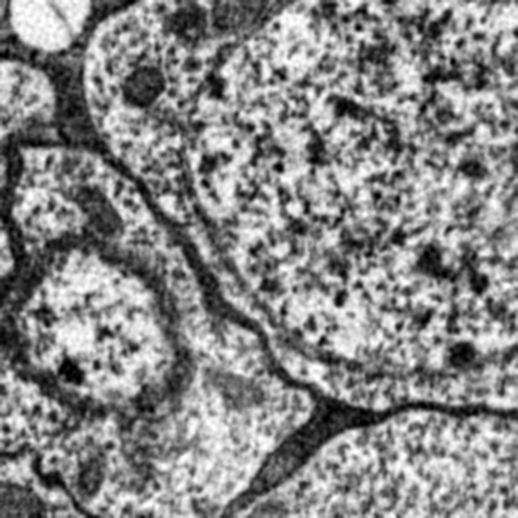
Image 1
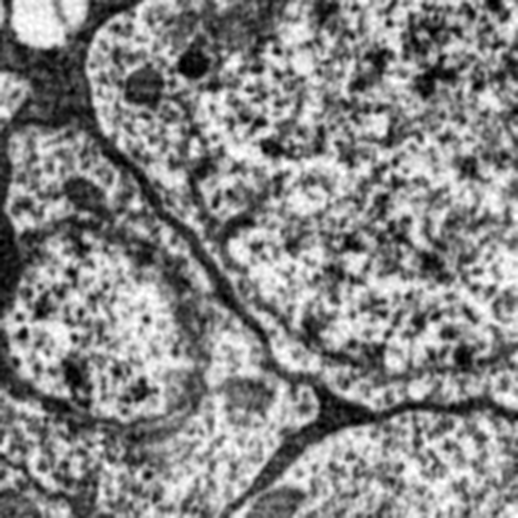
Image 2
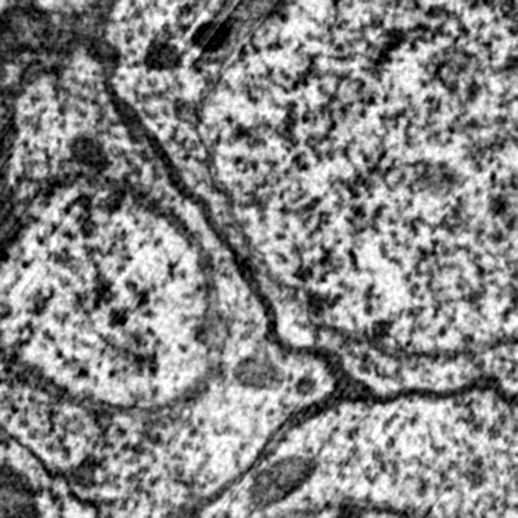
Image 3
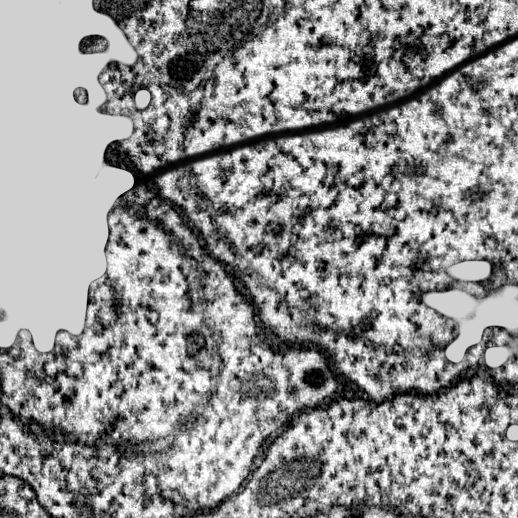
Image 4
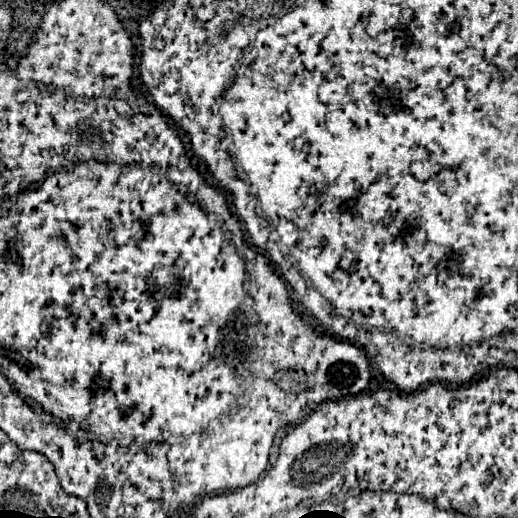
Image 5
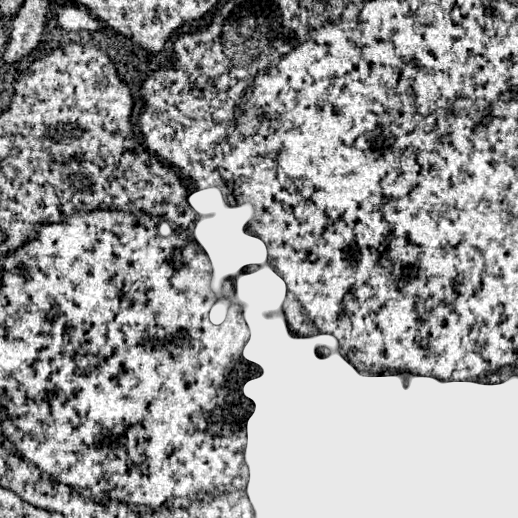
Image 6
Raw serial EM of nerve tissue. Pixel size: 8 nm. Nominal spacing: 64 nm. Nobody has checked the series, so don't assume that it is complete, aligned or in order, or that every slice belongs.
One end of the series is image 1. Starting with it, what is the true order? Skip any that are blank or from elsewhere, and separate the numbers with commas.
1, 2, 3, 4, 5, 6

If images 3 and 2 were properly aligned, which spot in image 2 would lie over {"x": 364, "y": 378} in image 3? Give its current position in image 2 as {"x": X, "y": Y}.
{"x": 362, "y": 397}

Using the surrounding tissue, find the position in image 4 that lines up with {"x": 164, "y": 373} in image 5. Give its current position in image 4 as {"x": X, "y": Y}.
{"x": 136, "y": 389}

